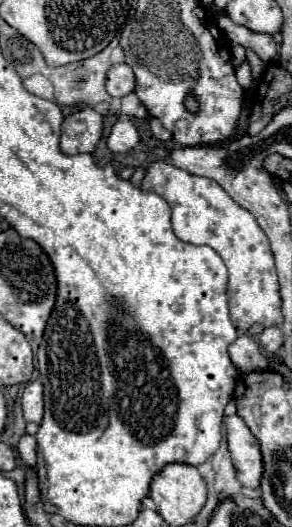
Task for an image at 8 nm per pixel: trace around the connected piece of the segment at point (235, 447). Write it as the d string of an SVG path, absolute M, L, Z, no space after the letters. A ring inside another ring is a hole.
M238 415L224 417L224 425L226 425L228 451L232 455L240 483L244 487L258 489L262 461L260 461L260 445L256 437L252 437L250 429L244 425L244 421Z

